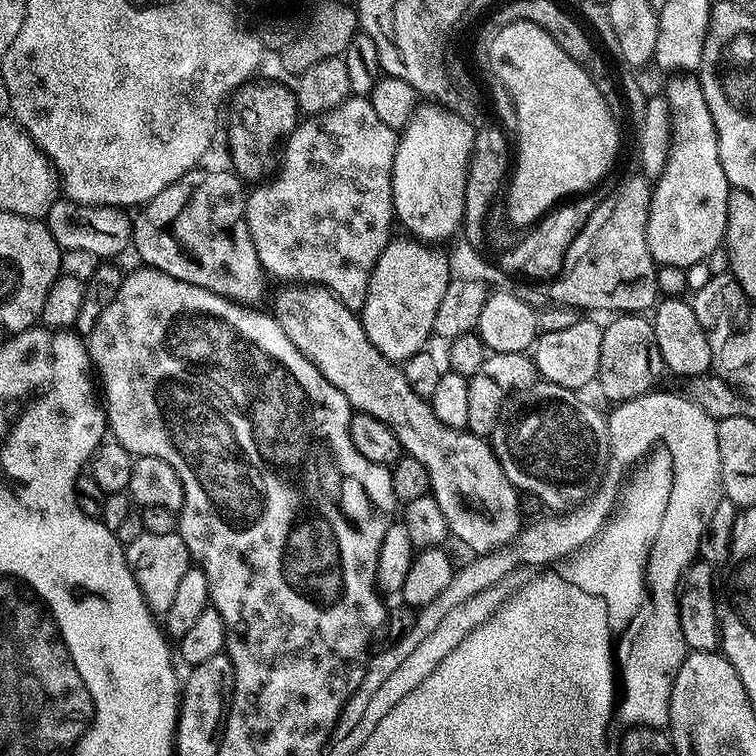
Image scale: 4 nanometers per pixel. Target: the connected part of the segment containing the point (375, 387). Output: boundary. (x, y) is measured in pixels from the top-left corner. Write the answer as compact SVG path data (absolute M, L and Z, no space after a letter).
M288 286L285 292L276 296L274 317L285 331L286 338L297 347L306 359L324 375L346 398L346 402L356 412L365 412L378 422L382 422L395 434L401 449L407 455L418 458L428 475L430 494L437 500L442 514L448 523L449 533L457 536L472 554L487 554L508 547L520 532L520 499L521 493L506 478L502 466L498 462L491 443L485 437L475 436L463 428L451 428L446 422L438 420L431 403L423 400L414 390L410 390L410 382L406 382L403 367L395 360L388 360L366 338L366 330L362 326L359 315L347 308L342 301L329 291L319 286Z

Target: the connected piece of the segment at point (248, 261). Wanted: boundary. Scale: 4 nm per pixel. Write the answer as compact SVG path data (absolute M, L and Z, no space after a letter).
M200 166L188 171L146 204L132 223L132 248L145 266L162 270L182 282L201 286L237 304L255 307L266 292L267 273L261 265L249 227L245 222L245 183L230 170L204 170Z

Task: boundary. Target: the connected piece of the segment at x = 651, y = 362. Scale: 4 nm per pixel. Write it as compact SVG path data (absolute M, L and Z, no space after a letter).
M616 314L611 317L609 324L603 325L602 334L602 358L598 362L598 374L596 380L600 384L600 392L611 402L633 400L639 396L653 391L660 380L660 375L665 375L664 359L658 350L656 335L652 329L652 321L644 314Z

